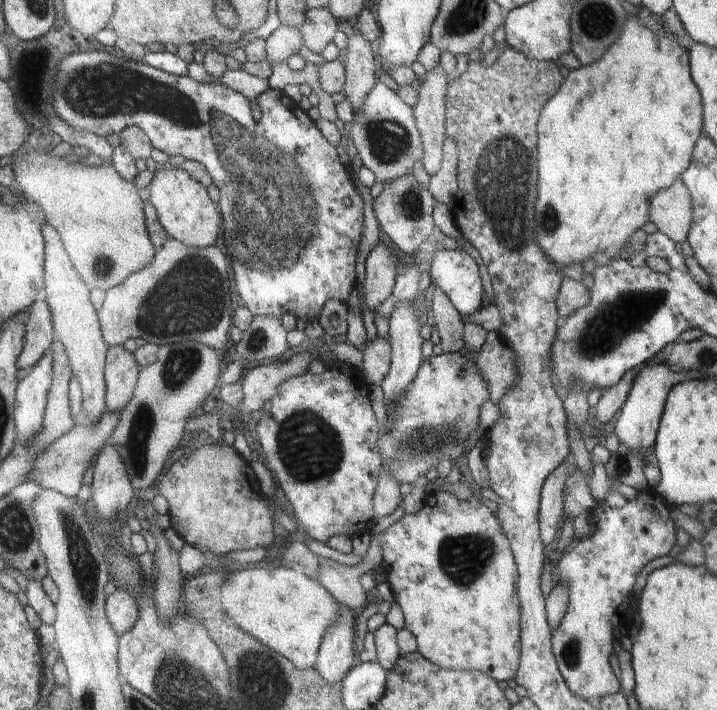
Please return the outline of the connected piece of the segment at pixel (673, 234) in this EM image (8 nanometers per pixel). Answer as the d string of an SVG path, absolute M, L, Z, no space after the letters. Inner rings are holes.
M679 177L669 188L655 192L649 200L649 221L661 234L676 244L686 240L691 219L689 192Z

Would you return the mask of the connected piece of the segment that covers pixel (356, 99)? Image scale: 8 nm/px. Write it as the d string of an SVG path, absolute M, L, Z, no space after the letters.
M356 34L350 38L346 48L345 68L347 82L344 94L351 103L354 112L357 112L369 92L378 83L379 64L377 61L376 46Z

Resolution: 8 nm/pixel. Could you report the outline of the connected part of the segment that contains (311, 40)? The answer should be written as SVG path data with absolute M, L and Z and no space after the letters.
M309 9L305 24L301 28L305 46L315 54L320 54L333 42L337 30L337 20L327 9Z

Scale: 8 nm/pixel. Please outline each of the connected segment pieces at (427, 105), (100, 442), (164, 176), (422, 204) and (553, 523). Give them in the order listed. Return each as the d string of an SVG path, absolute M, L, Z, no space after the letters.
M441 64L435 70L427 71L425 80L420 84L419 100L413 108L417 118L417 128L421 132L423 150L425 150L423 164L431 176L435 176L441 170L444 160L444 144L447 140L446 98L450 81L447 70Z
M123 410L106 411L101 416L99 424L77 425L65 436L57 438L53 444L45 448L45 452L41 452L35 458L35 466L29 472L29 481L40 484L44 489L57 490L69 498L78 499L77 494L81 492L83 484L89 481L94 462L107 442L111 440L115 428L121 422L121 416L123 416Z
M171 167L154 171L155 178L148 187L151 204L157 209L159 220L173 239L178 239L191 247L207 248L219 242L224 220L218 203L211 200L207 187L197 182L183 168Z
M413 174L401 176L395 182L385 182L385 190L379 198L374 199L372 206L382 230L405 254L422 257L432 245L435 230L434 210L438 200L433 196L430 187L423 186Z
M571 459L565 460L551 472L545 481L540 500L540 529L541 538L547 547L555 538L559 520L563 519L561 493L565 478L572 475L575 469L575 464Z

